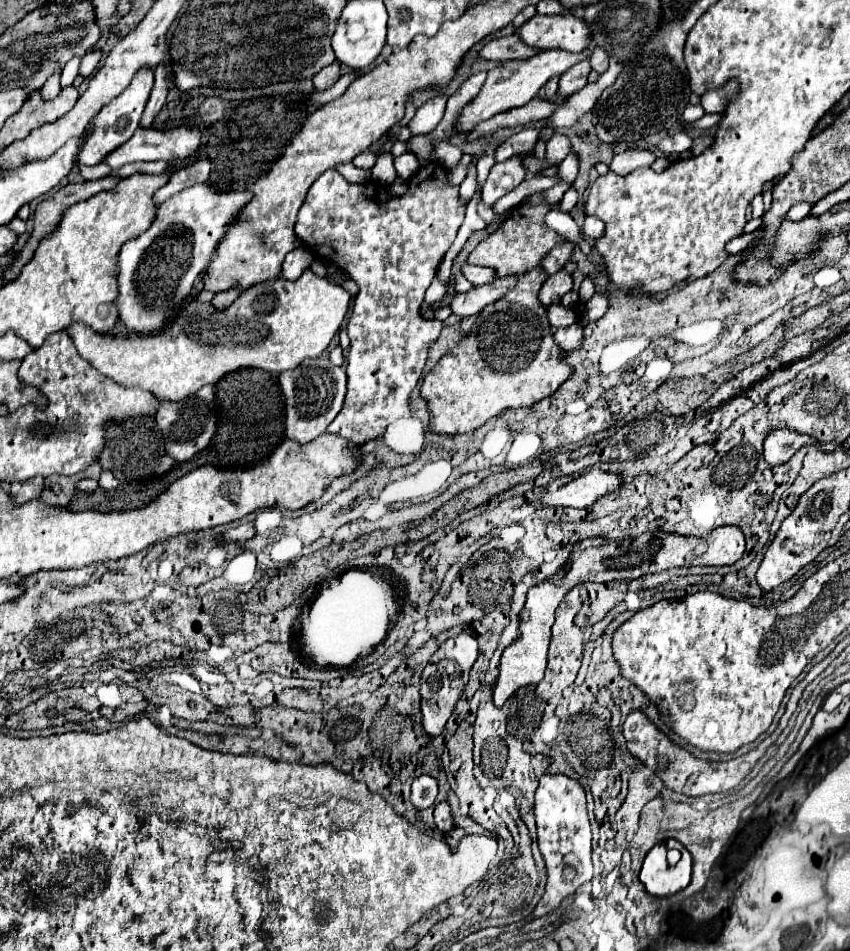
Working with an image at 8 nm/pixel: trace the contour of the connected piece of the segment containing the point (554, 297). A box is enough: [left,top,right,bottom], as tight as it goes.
[540,268,572,306]

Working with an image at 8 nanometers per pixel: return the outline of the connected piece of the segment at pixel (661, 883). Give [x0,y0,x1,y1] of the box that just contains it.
[640,840,692,896]

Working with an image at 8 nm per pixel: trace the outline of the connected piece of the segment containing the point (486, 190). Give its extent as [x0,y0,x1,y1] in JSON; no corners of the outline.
[482,156,526,206]

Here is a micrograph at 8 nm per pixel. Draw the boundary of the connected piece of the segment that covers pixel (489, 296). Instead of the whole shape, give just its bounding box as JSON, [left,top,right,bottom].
[450,278,516,318]

